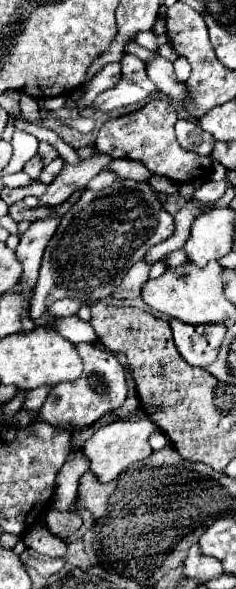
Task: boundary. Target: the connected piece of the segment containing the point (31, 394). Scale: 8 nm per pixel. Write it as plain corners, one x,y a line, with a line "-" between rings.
44,385
44,387
32,389
32,391
22,391
22,393
24,393
24,397
26,397
22,409
30,409
30,411
34,411
34,409
38,409
38,407
44,405
44,401
46,401
46,397
48,397
48,393
50,393
50,387

